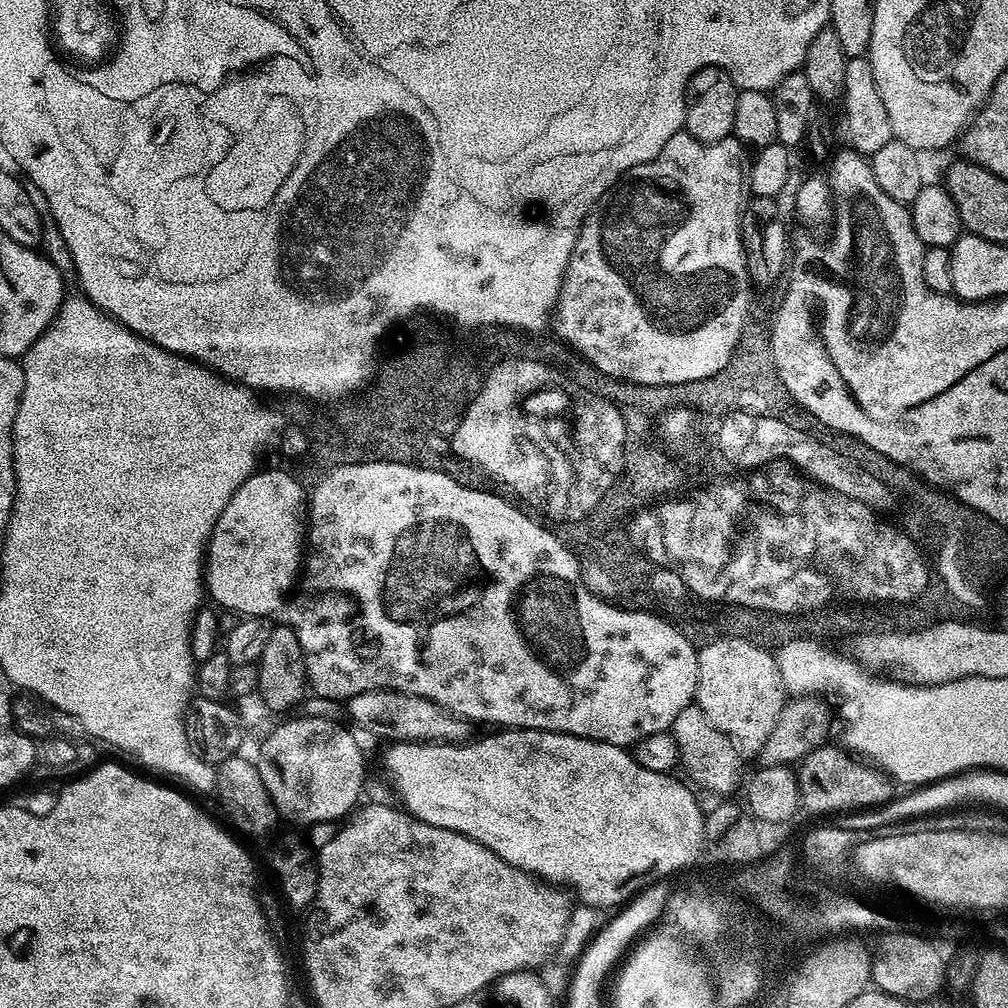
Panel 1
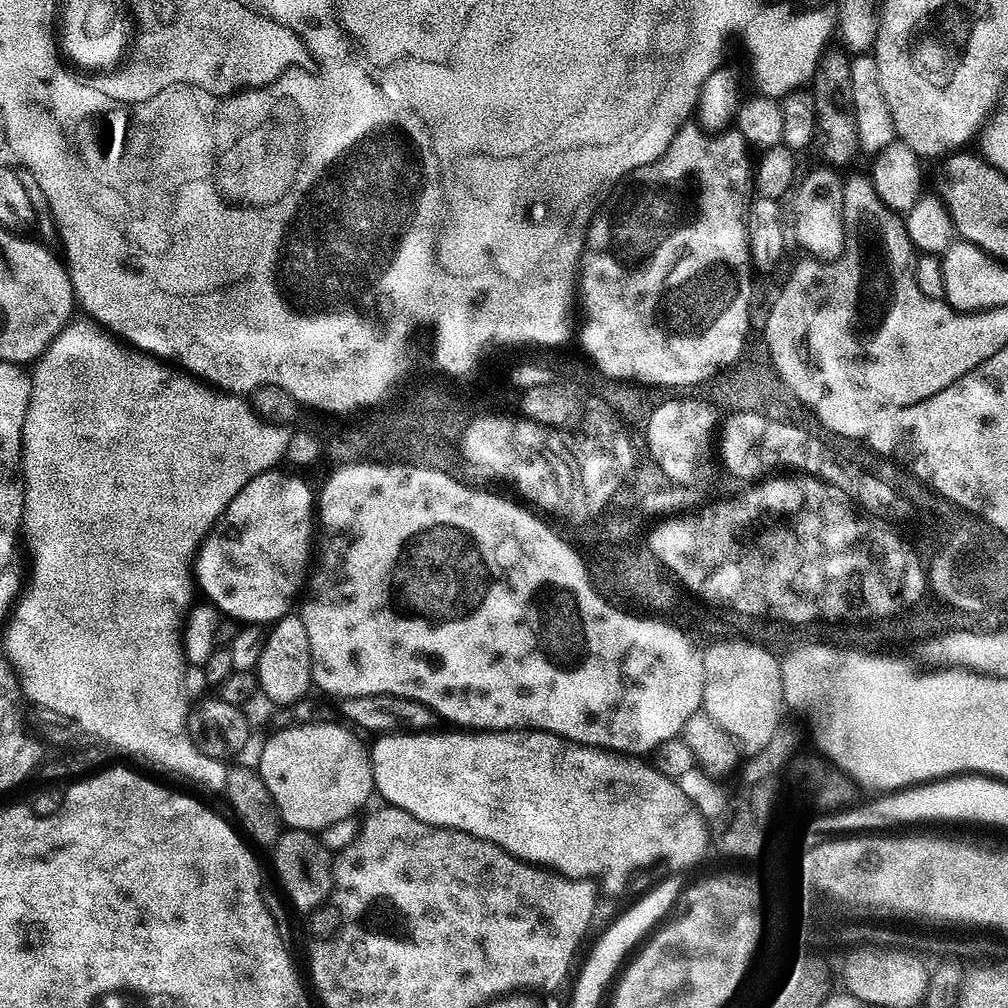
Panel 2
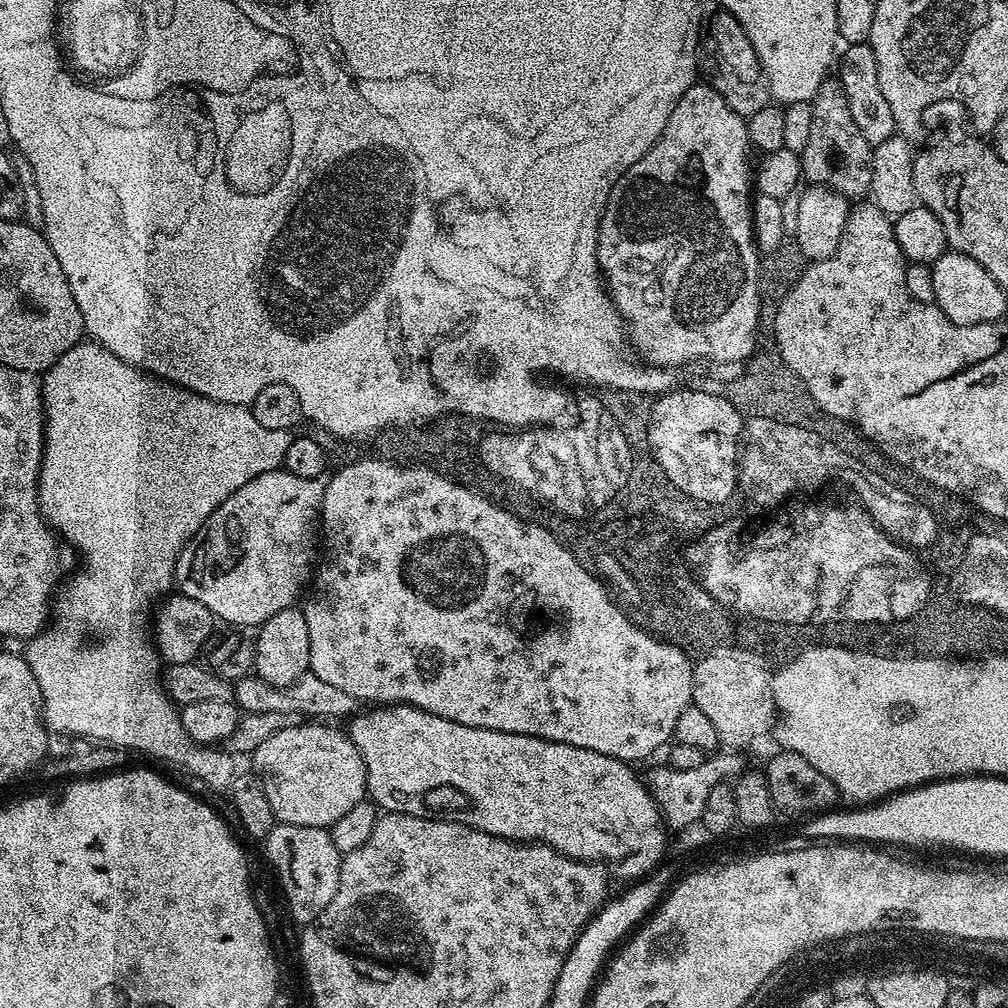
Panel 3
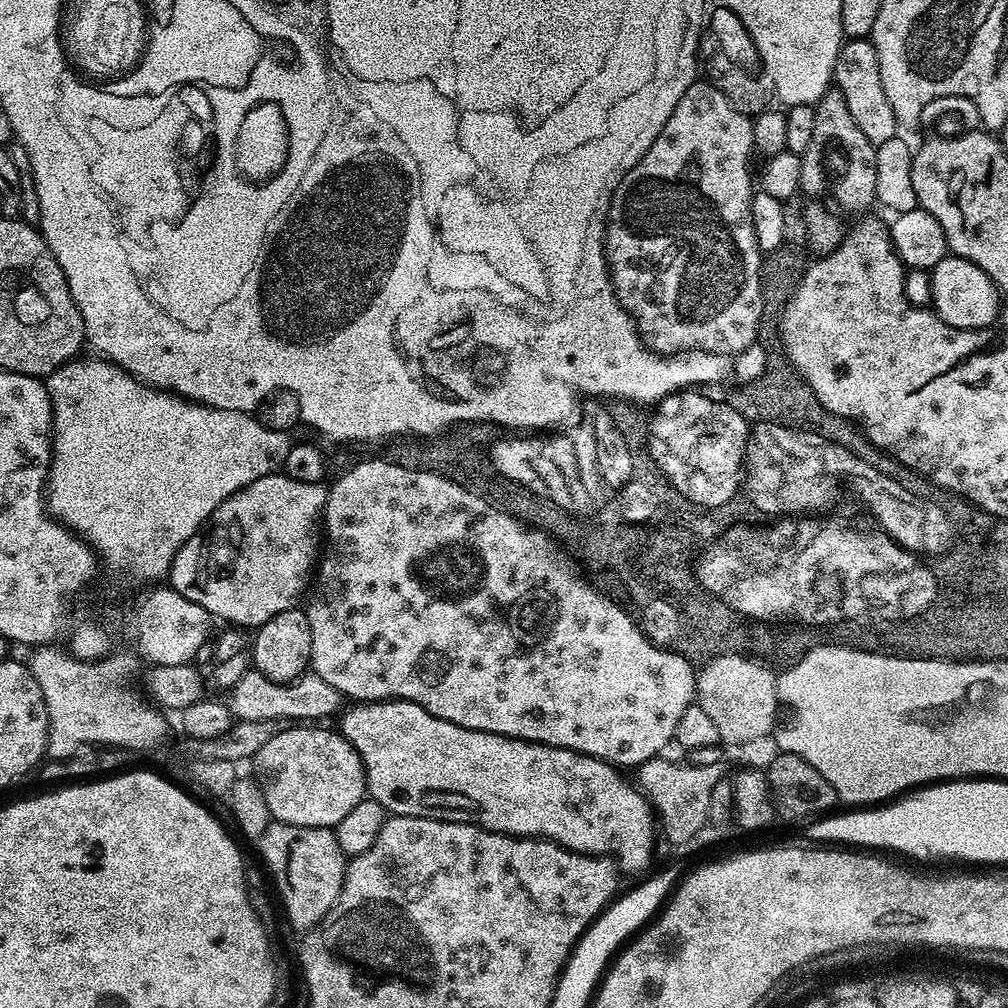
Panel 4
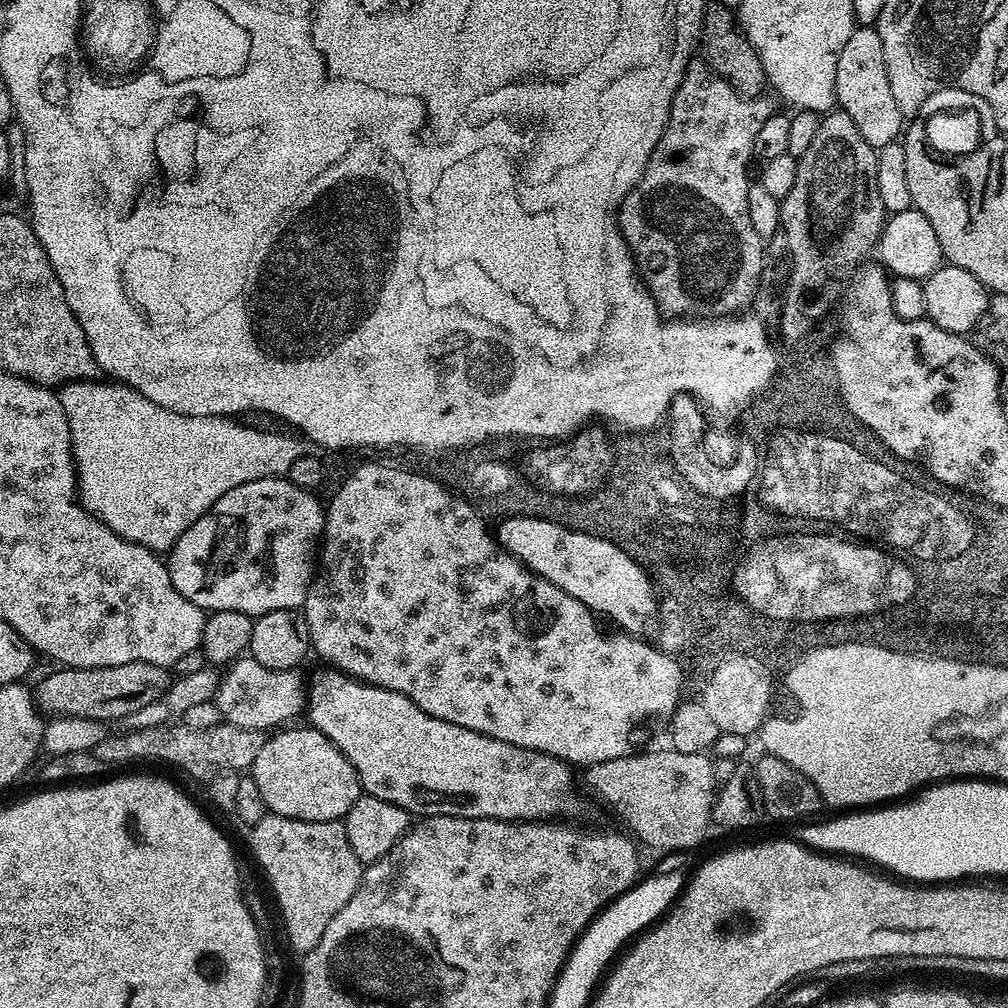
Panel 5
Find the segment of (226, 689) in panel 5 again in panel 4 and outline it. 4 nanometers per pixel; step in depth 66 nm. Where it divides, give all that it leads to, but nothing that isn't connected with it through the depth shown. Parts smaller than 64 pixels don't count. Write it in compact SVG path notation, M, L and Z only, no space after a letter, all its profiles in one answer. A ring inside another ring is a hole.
M249 670L227 693L226 703L237 721L262 722L264 719L286 719L289 722L320 722L323 716L335 717L342 706L342 697L330 682L311 670L296 680L283 684L266 678L261 672Z

